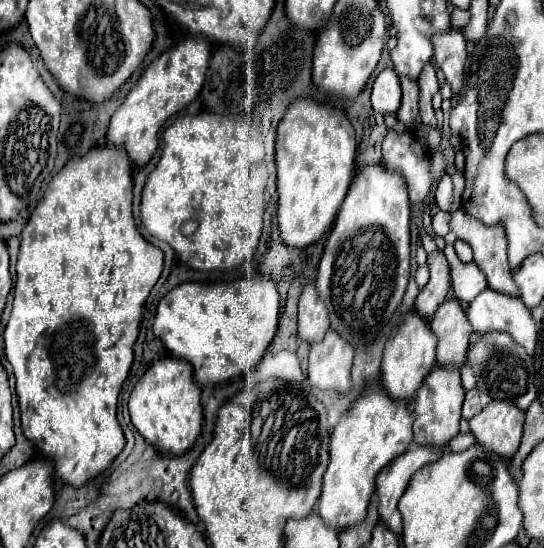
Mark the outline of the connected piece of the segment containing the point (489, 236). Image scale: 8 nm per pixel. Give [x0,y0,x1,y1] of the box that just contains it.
[451,209,519,295]

